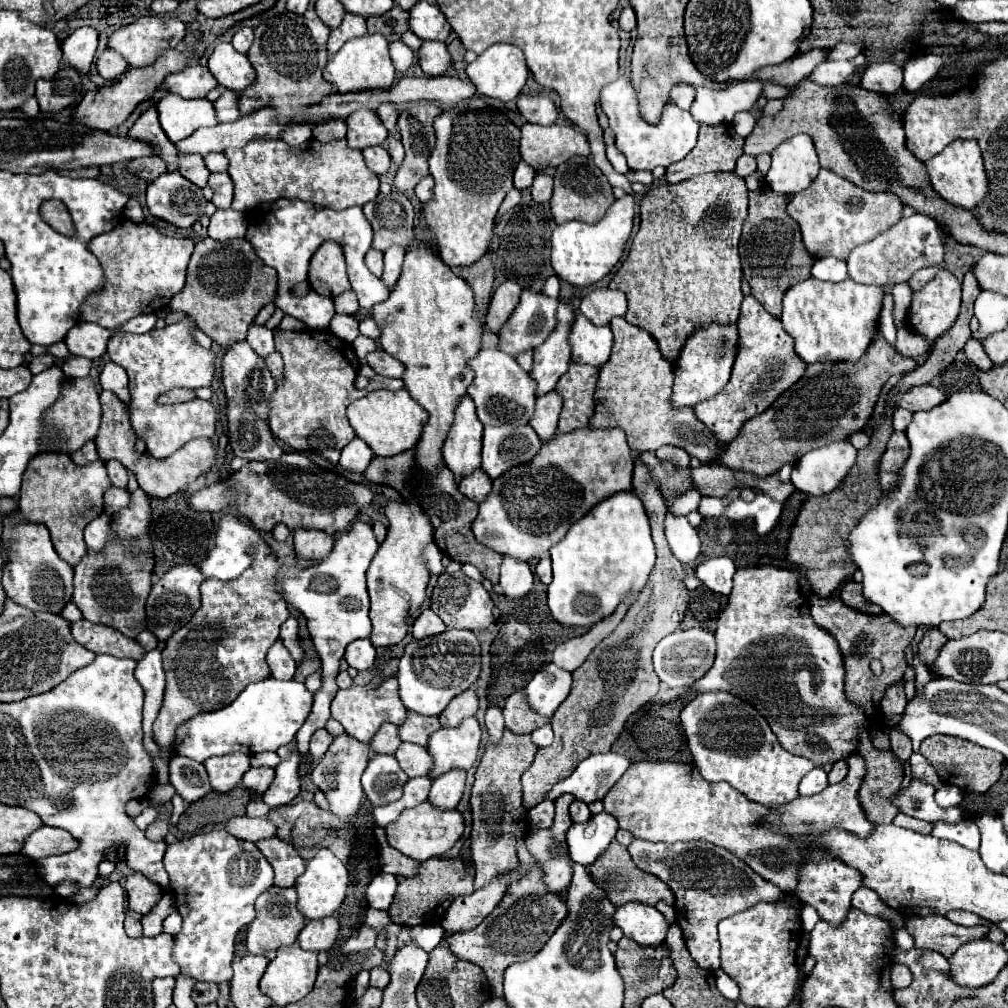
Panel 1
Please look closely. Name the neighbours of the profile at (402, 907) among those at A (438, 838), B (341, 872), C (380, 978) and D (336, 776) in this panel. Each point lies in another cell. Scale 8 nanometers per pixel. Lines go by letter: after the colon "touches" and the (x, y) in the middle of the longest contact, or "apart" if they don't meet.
A: touches (431, 858)
B: apart
C: apart
D: apart

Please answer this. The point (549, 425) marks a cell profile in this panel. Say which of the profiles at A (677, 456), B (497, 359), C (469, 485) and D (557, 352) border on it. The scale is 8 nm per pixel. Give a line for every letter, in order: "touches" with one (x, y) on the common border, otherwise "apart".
A: apart
B: touches (533, 410)
C: apart
D: touches (545, 394)

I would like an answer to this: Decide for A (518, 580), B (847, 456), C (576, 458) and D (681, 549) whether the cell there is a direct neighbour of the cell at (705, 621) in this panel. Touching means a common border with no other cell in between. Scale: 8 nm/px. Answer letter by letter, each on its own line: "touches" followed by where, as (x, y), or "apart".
A: apart
B: apart
C: apart
D: apart

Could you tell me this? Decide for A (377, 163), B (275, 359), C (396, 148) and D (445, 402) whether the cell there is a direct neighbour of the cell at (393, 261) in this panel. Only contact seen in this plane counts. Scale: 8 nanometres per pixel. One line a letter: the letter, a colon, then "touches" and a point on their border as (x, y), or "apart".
A: apart
B: apart
C: apart
D: touches (401, 269)

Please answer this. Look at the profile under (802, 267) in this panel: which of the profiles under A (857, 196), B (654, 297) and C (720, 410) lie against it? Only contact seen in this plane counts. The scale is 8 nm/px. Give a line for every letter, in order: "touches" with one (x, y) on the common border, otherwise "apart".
A: touches (799, 231)
B: touches (741, 234)
C: touches (763, 306)

